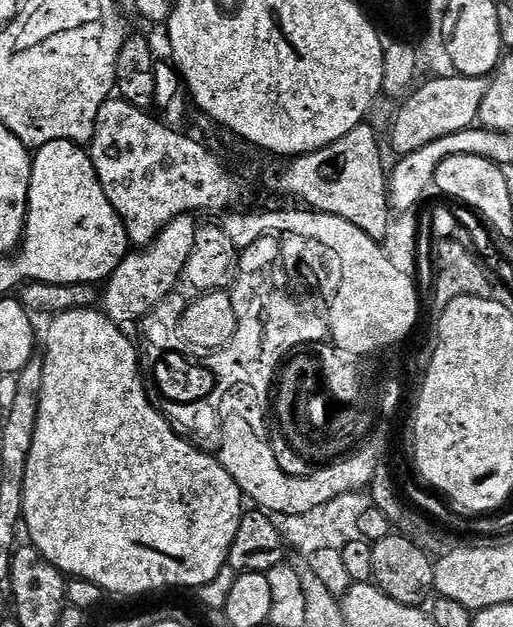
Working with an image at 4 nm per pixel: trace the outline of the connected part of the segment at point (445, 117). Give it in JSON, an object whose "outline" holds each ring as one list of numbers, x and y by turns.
{"outline":[[451,75,428,80,424,85,421,83,397,107,401,108,397,110,396,121,392,124,392,148,397,157,414,154,414,150,422,150,422,146,438,138,446,138,446,134,471,128,477,123,480,107,487,96,489,81,483,76]]}

